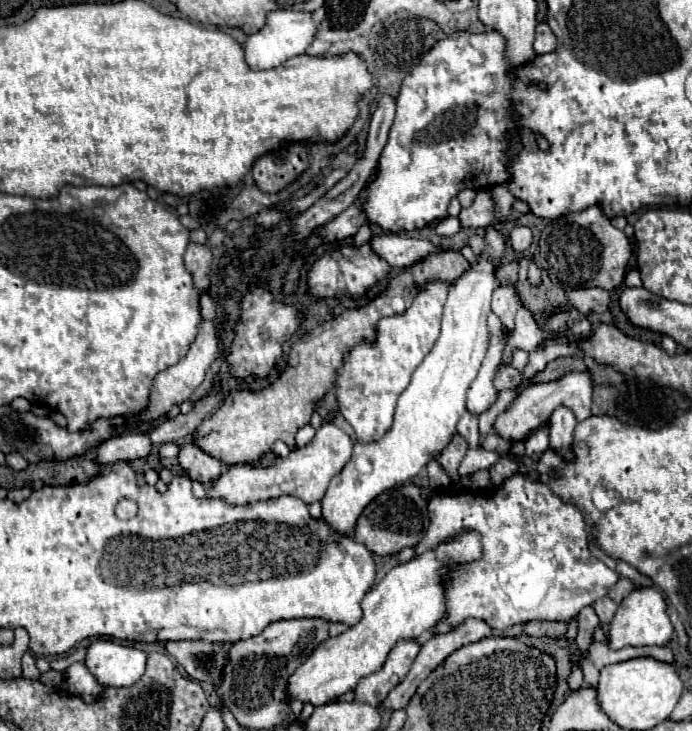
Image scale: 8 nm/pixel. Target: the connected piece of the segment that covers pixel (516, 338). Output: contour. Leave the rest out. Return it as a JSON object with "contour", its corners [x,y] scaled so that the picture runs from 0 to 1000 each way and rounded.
{"contour":[[[753,417],[747,424],[743,453],[740,453],[740,461],[731,469],[723,499],[737,499],[740,497],[740,483],[746,477],[757,477],[757,480],[766,483],[775,475],[780,475],[783,466],[786,466],[786,458],[783,458],[780,445],[775,442],[769,425],[763,420]]]}

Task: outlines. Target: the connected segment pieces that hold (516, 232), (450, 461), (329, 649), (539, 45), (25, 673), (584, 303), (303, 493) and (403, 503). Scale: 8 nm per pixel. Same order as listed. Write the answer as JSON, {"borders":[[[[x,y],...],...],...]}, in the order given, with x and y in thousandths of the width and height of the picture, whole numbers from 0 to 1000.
{"borders":[[[[743,311],[740,319],[737,319],[737,335],[746,341],[746,343],[763,343],[769,332],[769,319],[763,311]]],[[[656,595],[656,601],[650,603],[650,609],[639,617],[639,622],[636,622],[636,628],[633,628],[633,633],[639,636],[639,642],[642,642],[645,650],[653,655],[656,663],[662,663],[662,655],[665,655],[665,650],[662,650],[662,636],[665,636],[665,631],[671,628],[673,614],[676,614],[673,601],[671,601],[668,595]]],[[[665,729],[653,737],[647,737],[645,743],[639,743],[630,754],[616,754],[607,762],[592,765],[584,773],[575,773],[569,778],[564,778],[564,784],[540,803],[535,806],[526,819],[523,819],[523,847],[520,852],[514,852],[512,858],[503,858],[500,866],[488,869],[488,871],[474,871],[471,877],[465,877],[451,893],[448,902],[442,902],[442,907],[436,907],[436,912],[431,912],[431,918],[425,918],[425,923],[419,923],[419,934],[413,937],[413,948],[416,948],[416,959],[448,959],[451,964],[468,964],[474,962],[477,953],[491,953],[500,945],[512,945],[514,934],[546,918],[552,912],[552,907],[558,904],[564,888],[575,880],[575,877],[587,877],[587,874],[601,874],[607,866],[618,863],[645,836],[642,828],[642,800],[639,787],[645,784],[645,773],[647,770],[673,770],[673,767],[685,767],[697,759],[697,746],[694,746],[694,732],[691,729]]],[[[777,31],[775,37],[775,56],[772,56],[772,70],[777,75],[789,75],[795,70],[801,70],[803,64],[803,48],[798,45],[798,40],[792,37],[792,31]]],[[[38,893],[32,899],[32,926],[38,926],[38,929],[55,929],[58,926],[58,918],[52,915],[49,899],[43,893]]],[[[867,393],[818,398],[818,409],[821,409],[821,420],[835,423],[841,431],[873,428],[882,423],[882,401]]],[[[468,579],[460,590],[457,598],[436,614],[419,617],[413,628],[399,628],[399,636],[373,642],[364,636],[338,636],[327,647],[318,650],[315,658],[309,658],[306,669],[301,674],[306,680],[318,680],[335,691],[355,691],[361,685],[376,685],[376,683],[393,683],[408,674],[419,674],[434,680],[442,691],[462,685],[465,677],[471,674],[471,666],[488,644],[506,631],[509,625],[509,601],[491,590],[480,579]]],[[[578,663],[552,677],[546,677],[520,705],[512,737],[529,746],[543,759],[569,759],[584,748],[598,748],[616,729],[618,702],[616,685],[607,680],[607,666],[601,663]]]]}

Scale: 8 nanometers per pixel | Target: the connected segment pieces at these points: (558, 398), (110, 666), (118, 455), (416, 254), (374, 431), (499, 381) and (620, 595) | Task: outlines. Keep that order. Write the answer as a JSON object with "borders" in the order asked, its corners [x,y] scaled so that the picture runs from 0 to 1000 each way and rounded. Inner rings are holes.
{"borders":[[[[818,510],[815,516],[809,516],[806,521],[795,521],[795,524],[772,524],[763,527],[757,535],[751,535],[751,540],[731,557],[728,565],[723,565],[714,576],[714,590],[734,603],[754,603],[769,587],[780,584],[783,576],[795,573],[798,562],[806,554],[818,554],[821,560],[829,562],[832,573],[841,576],[853,568],[853,554],[855,554],[855,513],[853,510]]],[[[142,874],[124,888],[121,907],[147,940],[185,940],[208,923],[211,893]]],[[[179,592],[162,601],[147,603],[136,614],[136,628],[147,633],[147,639],[159,639],[171,631],[194,631],[202,625],[211,625],[220,617],[217,598],[208,592]]],[[[569,319],[538,324],[535,338],[564,365],[578,365],[578,368],[592,365],[601,357],[613,354],[618,346],[639,341],[639,338],[624,335],[621,330],[590,327],[590,324],[578,324],[578,321],[569,321]]],[[[616,387],[616,393],[601,401],[587,428],[552,434],[546,439],[543,464],[538,469],[523,466],[500,480],[497,499],[488,505],[486,546],[491,565],[509,581],[517,603],[546,603],[566,584],[575,540],[590,529],[598,505],[610,497],[633,464],[645,401],[645,387]]],[[[723,502],[717,508],[717,516],[714,516],[714,529],[720,535],[728,535],[728,532],[749,532],[751,527],[751,508],[746,508],[743,502]]],[[[896,792],[896,795],[879,808],[879,817],[887,819],[887,825],[896,825],[913,806],[916,806],[916,800],[913,800],[910,792]]]]}

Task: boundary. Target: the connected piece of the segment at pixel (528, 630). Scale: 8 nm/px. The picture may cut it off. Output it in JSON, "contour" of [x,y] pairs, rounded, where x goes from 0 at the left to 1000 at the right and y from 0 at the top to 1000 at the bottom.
{"contour":[[[763,850],[754,858],[754,869],[815,874],[821,858],[824,858],[824,850]]]}

